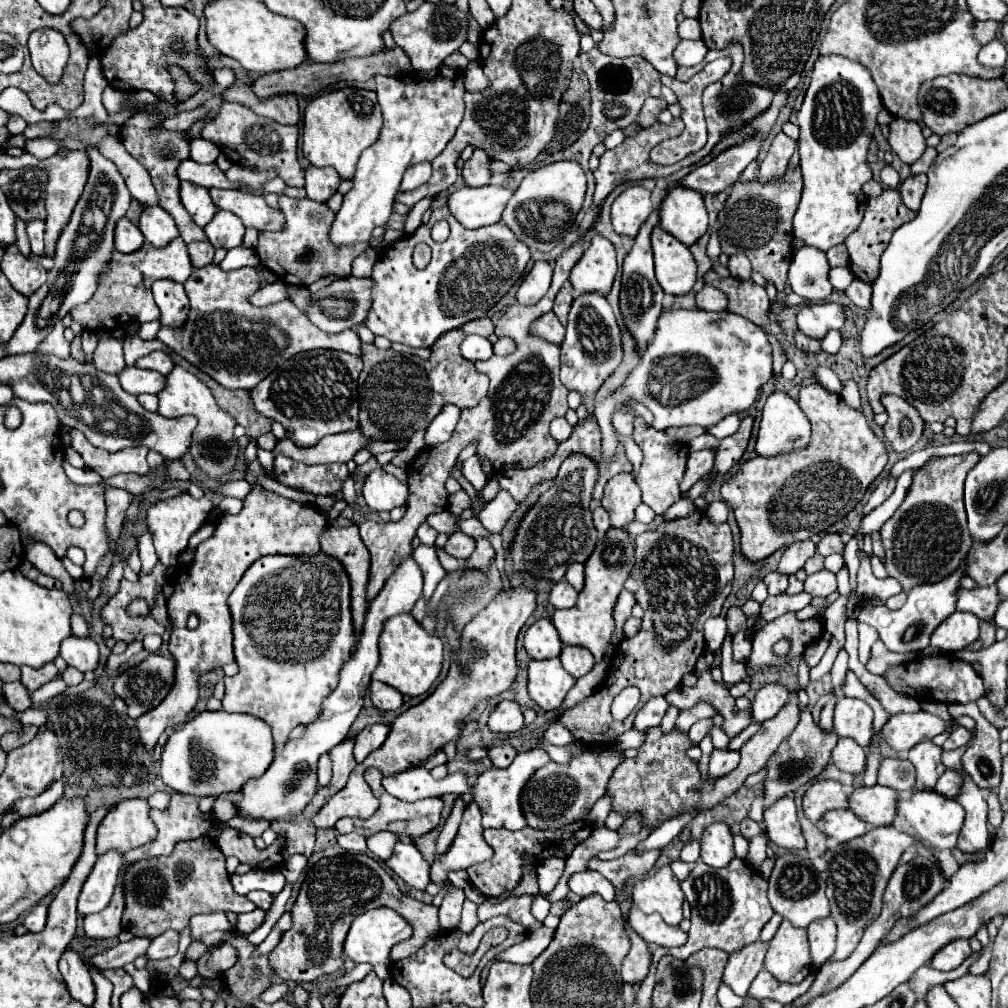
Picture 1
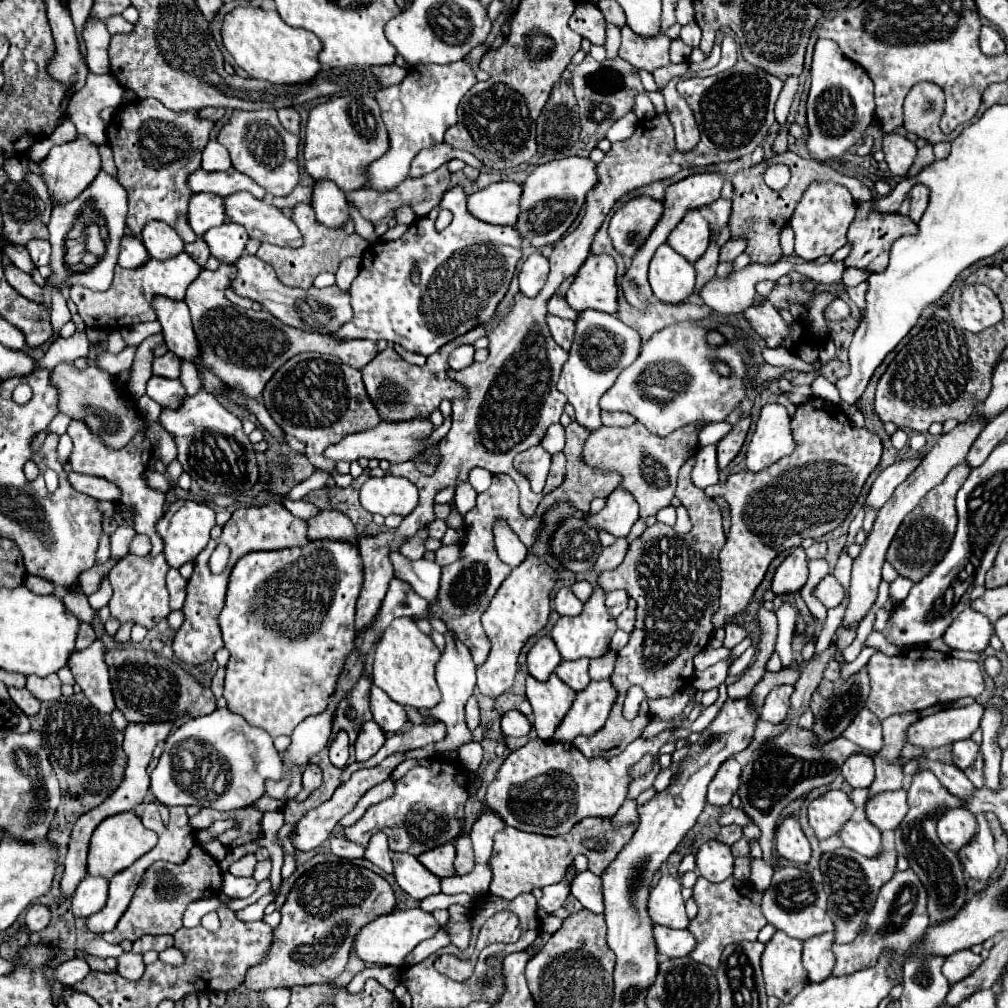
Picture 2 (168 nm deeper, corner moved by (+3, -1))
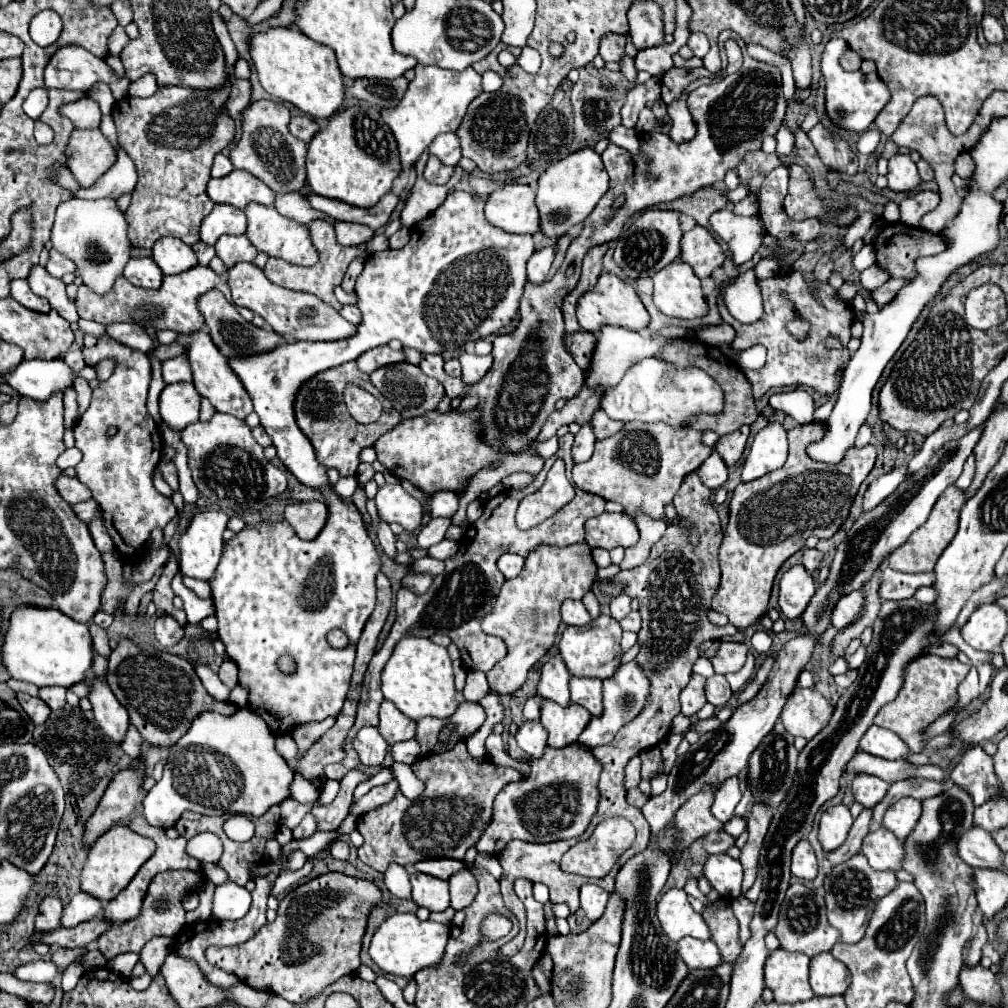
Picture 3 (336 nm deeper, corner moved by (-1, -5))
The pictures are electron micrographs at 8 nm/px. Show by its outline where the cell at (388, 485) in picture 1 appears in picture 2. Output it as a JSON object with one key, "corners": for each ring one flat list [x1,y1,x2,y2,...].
{"corners":[[386,474,384,478,372,478,370,476,364,482,364,486,360,488,360,504,372,514,382,514,382,516,400,514,400,516,408,516,418,504,418,490,406,478,398,478,398,476,392,476,392,474]]}

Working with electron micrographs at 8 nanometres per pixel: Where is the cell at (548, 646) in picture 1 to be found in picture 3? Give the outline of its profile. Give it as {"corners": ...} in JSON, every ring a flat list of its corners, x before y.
{"corners":[[560,656,550,658,544,666,542,666,542,678,538,684,538,696,552,700,560,706,570,706,570,690,568,690,568,682,570,682,570,672,566,670,566,664,562,662]]}

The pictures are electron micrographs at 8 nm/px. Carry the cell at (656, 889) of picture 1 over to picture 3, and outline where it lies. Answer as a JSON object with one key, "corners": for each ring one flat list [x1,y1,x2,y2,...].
{"corners":[[668,890,660,902,658,902,658,920,662,924,662,930,668,934,672,942,678,942,686,936,708,940,710,930,702,914,694,912,694,908,688,902,688,896,684,890]]}

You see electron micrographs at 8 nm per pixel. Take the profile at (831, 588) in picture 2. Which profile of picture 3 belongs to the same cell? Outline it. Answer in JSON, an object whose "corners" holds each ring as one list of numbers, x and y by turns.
{"corners":[[856,590,854,594,846,594,846,598,838,600,838,606,834,608,832,626,838,630,848,628,862,614,862,608,864,608,864,594,862,592]]}

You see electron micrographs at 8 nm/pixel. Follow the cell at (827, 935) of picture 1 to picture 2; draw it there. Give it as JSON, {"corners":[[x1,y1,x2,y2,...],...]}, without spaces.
{"corners":[[818,934,804,940,804,968,808,972,810,982,822,982,826,976,832,974,834,966,834,952,832,952,834,934]]}

